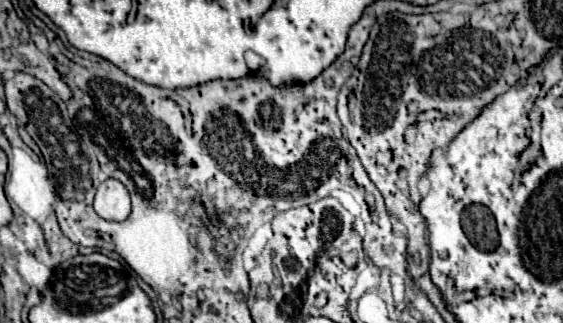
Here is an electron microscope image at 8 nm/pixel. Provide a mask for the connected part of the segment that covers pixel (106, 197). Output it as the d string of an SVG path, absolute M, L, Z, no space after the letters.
M106 180L98 186L94 198L94 210L100 218L110 222L122 222L130 214L130 196L128 190L118 180Z

